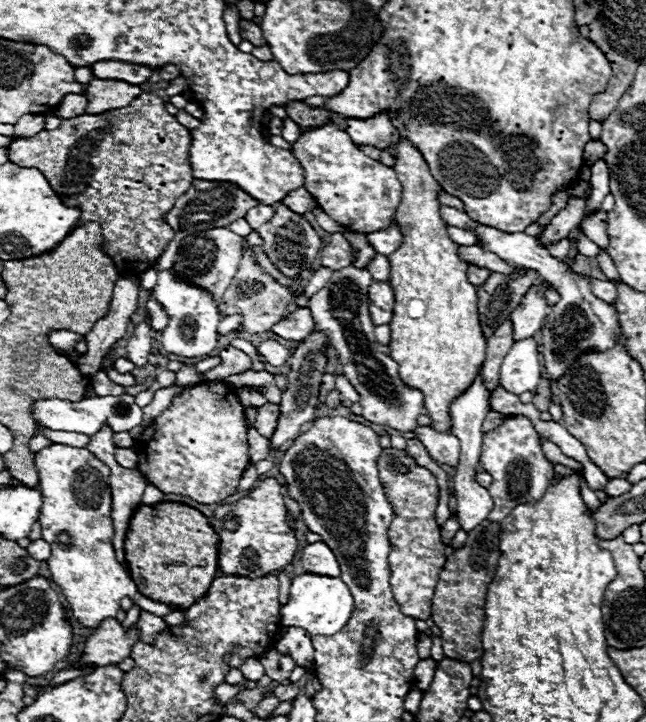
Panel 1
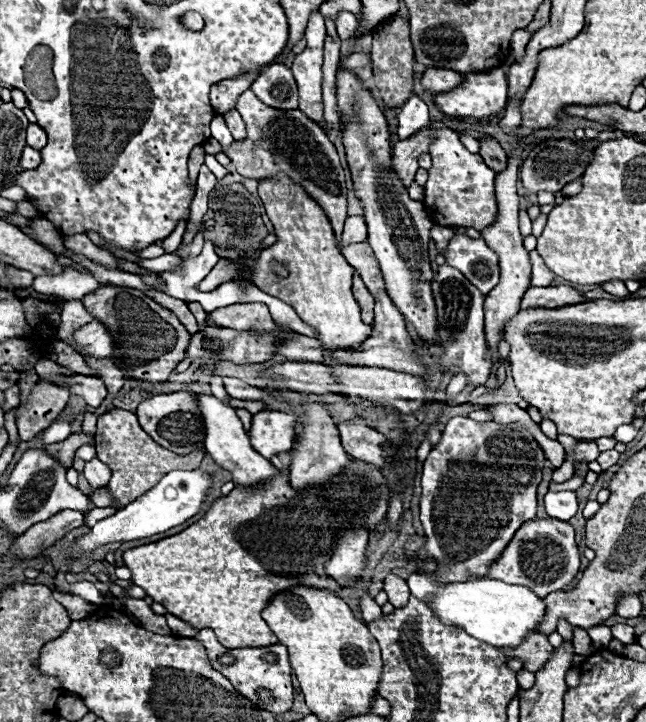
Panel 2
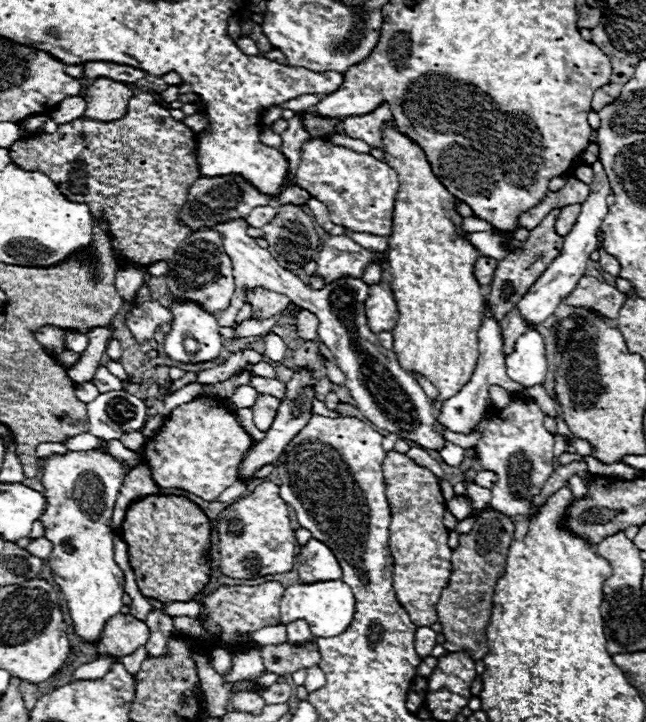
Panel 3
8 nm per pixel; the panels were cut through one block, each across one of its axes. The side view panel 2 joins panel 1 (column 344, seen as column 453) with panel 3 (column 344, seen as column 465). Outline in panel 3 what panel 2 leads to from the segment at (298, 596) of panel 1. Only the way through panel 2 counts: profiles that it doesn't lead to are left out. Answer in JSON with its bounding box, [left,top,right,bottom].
[280,580,356,638]

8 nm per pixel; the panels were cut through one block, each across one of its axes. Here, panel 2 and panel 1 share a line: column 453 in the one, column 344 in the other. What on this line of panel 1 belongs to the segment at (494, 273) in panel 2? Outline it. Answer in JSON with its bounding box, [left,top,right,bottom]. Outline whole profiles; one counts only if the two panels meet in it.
[320,234,352,270]

